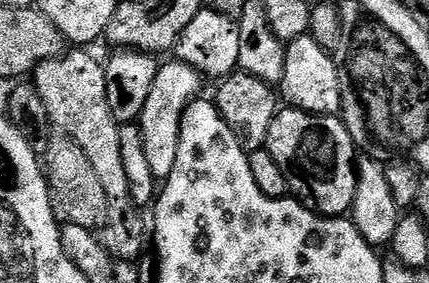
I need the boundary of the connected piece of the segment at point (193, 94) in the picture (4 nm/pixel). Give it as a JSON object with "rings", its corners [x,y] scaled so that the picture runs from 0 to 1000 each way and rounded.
{"rings":[[[417,219],[373,226],[368,261],[359,276],[359,307],[340,343],[340,375],[331,375],[331,403],[322,428],[331,473],[331,519],[340,527],[340,562],[366,643],[392,633],[396,601],[406,601],[406,558],[415,558],[415,488],[424,445],[424,403],[450,353],[469,336],[471,272],[443,233]]]}

